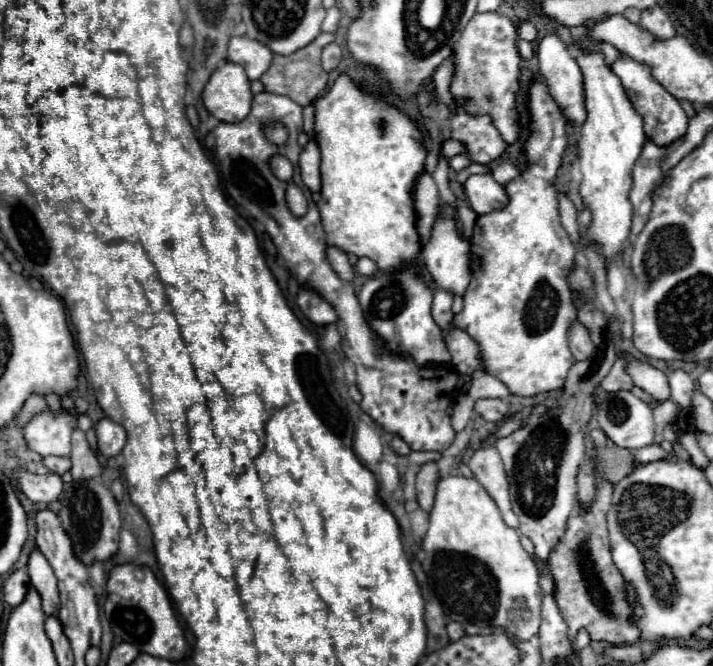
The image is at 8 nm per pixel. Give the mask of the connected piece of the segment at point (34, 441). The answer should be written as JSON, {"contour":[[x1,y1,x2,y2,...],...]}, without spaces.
{"contour":[[51,411,37,415,25,427,25,443,31,451,39,455,71,455,71,433,75,429,77,415,59,413,53,415]]}

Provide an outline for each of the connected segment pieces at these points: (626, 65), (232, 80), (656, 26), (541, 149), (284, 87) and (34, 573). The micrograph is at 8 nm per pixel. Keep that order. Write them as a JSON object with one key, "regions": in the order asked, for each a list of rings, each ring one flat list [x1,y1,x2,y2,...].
{"regions":[[[623,55,623,57,617,59,611,67,613,67,613,71,619,75,619,79,621,79,621,83,623,83,623,87,625,87,625,91,627,91,627,97,631,99,635,111,643,117,643,121,645,121,643,131,645,131,645,135,647,135,649,141,653,141,653,143,659,145,659,147,669,147,669,145,675,143,677,139,685,137,687,125,689,125,689,119,687,119,685,111,681,109,679,101,677,101,671,93,667,93,657,81,653,81,651,71,649,71,647,65,637,63,637,61,633,61,631,57]],[[231,61,217,67,203,89,203,103,207,111,225,123,245,119,251,109,251,99,249,79,243,67]],[[661,7,645,11,641,15,639,27,649,31,651,35,655,35,657,39,671,39,671,37,675,37,675,27,673,27,669,15]],[[535,81,529,89,529,111,533,123,533,133,525,143,529,169,507,183,509,205,505,209,477,217,471,237,473,275,463,296,463,310,453,319,455,327,477,341,483,371,497,377,513,395,539,395,563,387,567,371,575,363,567,345,567,329,575,321,575,303,579,301,575,299,575,291,567,287,567,275,571,273,571,267,575,267,575,245,559,221,557,189,553,185,567,147,567,121,543,81]],[[321,33,321,35,315,37,315,43,309,43,307,47,303,47,303,51,295,51,287,57,273,55,271,67,261,77,265,91,277,93,277,95,287,95,295,103,299,103,301,107,311,105,321,95,321,91,327,87,327,73,321,67,321,51,323,51,325,45,329,45,333,41,335,41,333,33]],[[33,551,29,555,29,577,31,577,31,585,39,591,43,599,45,615,47,617,57,615,57,609,59,609,57,579,55,579,55,573,51,571,51,565,39,551]]]}

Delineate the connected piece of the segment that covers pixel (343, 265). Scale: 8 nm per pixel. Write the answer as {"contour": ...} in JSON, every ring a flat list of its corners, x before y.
{"contour":[[329,247,329,249,327,249,327,259,329,259,329,263,331,263,333,271,335,271,335,273,337,273,337,275,339,275,343,281,353,283,353,279,355,279,353,267,351,267,351,263,349,263,347,255,345,255,341,249]]}

